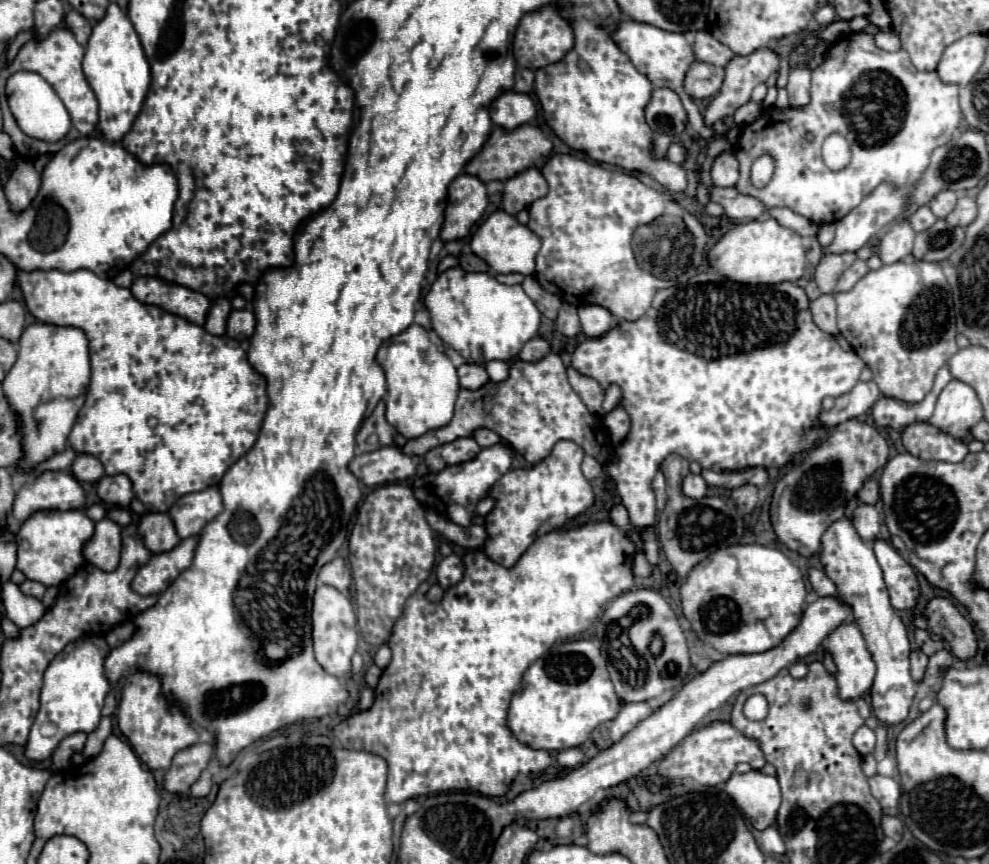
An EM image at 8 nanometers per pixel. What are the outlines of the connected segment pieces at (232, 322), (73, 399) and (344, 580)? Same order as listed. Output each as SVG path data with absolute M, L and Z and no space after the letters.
M231 310L227 325L227 336L233 336L233 339L243 340L253 335L256 326L256 319L253 312L249 310Z
M33 322L23 330L19 356L5 376L3 390L21 420L21 442L25 448L21 466L25 470L65 450L67 436L85 402L89 378L89 340L81 328Z
M333 558L329 564L325 564L319 572L319 582L329 584L349 596L349 586L351 586L351 568L343 558Z

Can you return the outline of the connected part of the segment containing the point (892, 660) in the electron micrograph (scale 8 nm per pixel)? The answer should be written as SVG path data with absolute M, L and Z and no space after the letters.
M849 518L835 520L821 538L819 562L825 574L835 582L839 590L839 600L853 610L853 620L861 628L867 648L871 650L873 660L877 664L877 674L871 686L873 716L887 726L903 722L909 714L915 696L915 680L909 674L911 646L907 638L907 628L889 602L881 568L877 564L877 558L873 556L871 544L861 540Z

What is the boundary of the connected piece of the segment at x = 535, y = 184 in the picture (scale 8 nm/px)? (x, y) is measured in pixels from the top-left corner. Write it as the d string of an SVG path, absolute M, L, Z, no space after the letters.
M527 168L517 176L505 180L503 190L503 210L517 214L523 208L529 208L531 202L539 200L547 192L547 180L537 168Z

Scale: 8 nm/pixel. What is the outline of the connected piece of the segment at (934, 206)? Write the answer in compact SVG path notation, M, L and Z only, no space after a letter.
M941 190L931 202L929 202L929 208L933 210L933 214L937 218L945 218L957 204L957 194L953 190Z

